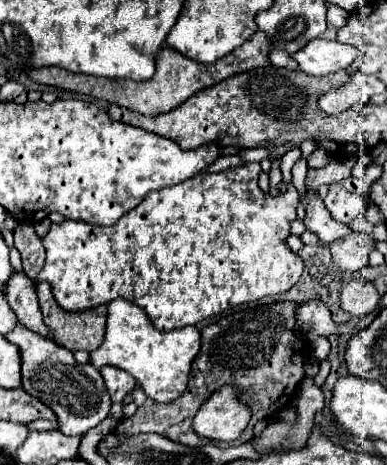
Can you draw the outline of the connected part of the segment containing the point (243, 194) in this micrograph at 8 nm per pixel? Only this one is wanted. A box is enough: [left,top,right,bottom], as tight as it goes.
[37,163,304,331]

